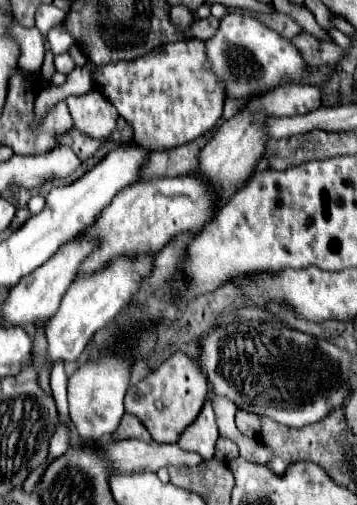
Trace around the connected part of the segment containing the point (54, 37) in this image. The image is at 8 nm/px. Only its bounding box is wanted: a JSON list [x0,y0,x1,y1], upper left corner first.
[47,24,73,54]

